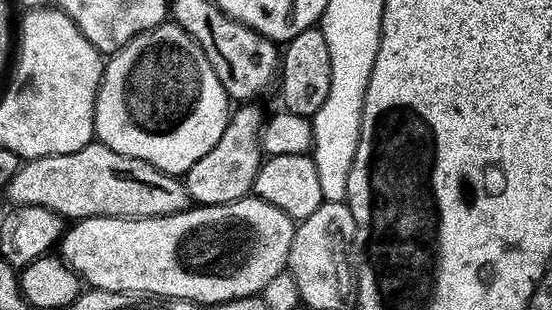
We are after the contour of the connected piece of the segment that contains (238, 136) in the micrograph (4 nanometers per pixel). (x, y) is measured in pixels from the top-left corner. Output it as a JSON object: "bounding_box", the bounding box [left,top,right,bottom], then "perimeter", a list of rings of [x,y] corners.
{"bounding_box":[183,104,265,206],"perimeter":[[[240,104],[231,111],[218,144],[214,144],[214,148],[210,148],[210,152],[206,152],[206,156],[202,156],[202,160],[195,162],[187,174],[183,175],[183,184],[193,203],[217,206],[249,197],[253,193],[252,185],[262,161],[260,128],[265,117],[265,111],[260,111],[256,104]]]}

